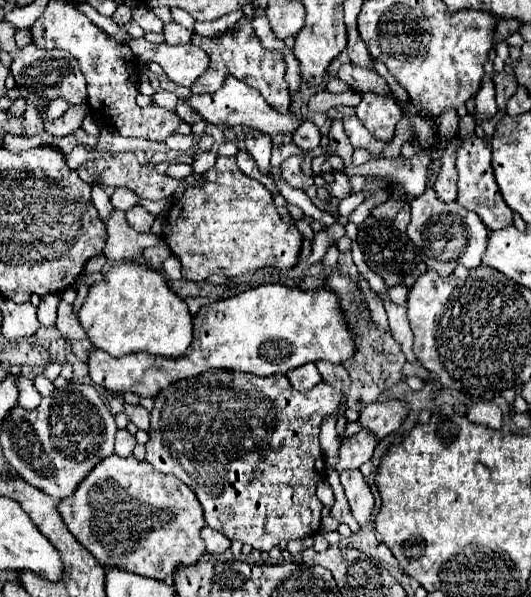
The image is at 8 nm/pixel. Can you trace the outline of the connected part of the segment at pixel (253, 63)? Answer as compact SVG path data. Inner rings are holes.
M246 23L244 27L240 27L240 31L232 33L226 31L218 37L200 37L194 35L192 43L200 49L204 49L210 57L210 67L206 69L206 75L202 75L202 79L198 79L198 83L194 83L194 87L190 87L192 93L210 93L210 91L218 91L218 87L222 87L222 83L226 81L228 75L234 75L236 79L244 81L246 85L258 89L262 93L262 97L280 113L286 113L292 99L290 99L290 89L288 83L284 81L284 73L286 73L286 63L284 63L284 53L282 51L268 51L260 45L258 37L254 35L254 29L250 23Z

